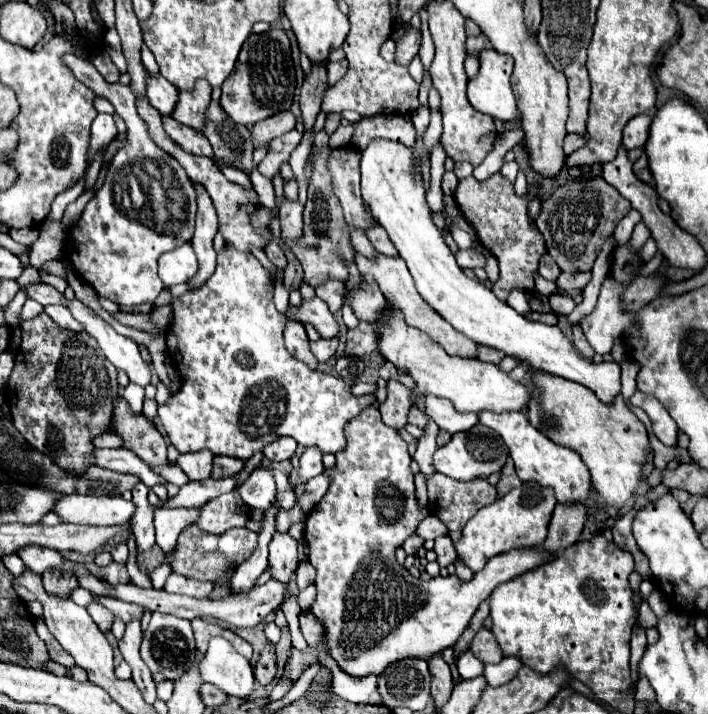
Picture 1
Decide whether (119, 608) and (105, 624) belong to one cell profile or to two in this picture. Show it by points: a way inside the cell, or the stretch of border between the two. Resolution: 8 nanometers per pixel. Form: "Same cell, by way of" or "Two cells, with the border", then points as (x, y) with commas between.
Two cells, with the border (97, 599), (101, 604), (103, 604), (103, 606), (105, 606), (105, 608), (108, 608), (116, 616), (116, 618)

